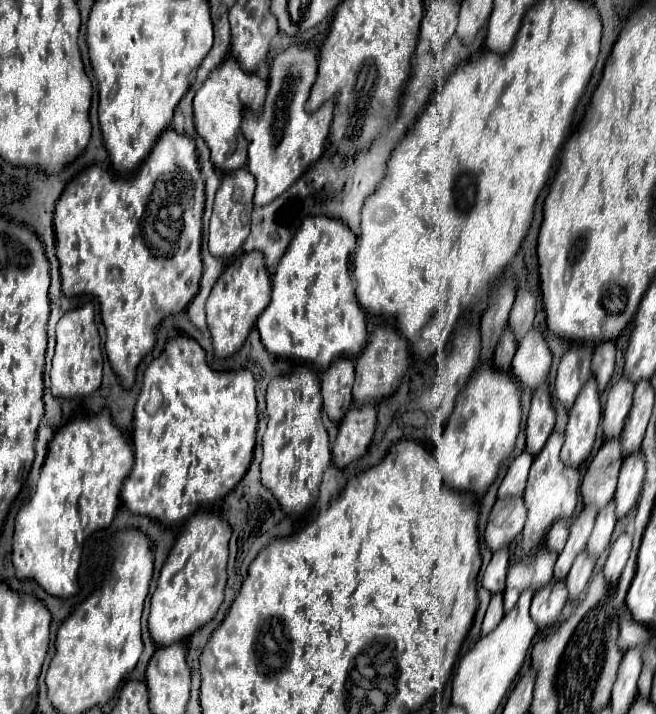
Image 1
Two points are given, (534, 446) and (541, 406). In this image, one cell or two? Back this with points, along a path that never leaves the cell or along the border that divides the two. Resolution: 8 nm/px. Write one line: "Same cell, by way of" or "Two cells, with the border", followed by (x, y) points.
Same cell, by way of (535, 426)

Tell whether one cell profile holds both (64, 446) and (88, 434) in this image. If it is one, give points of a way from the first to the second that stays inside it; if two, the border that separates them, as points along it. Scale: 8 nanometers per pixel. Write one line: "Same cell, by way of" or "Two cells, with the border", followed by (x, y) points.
Same cell, by way of (66, 434), (75, 427)

